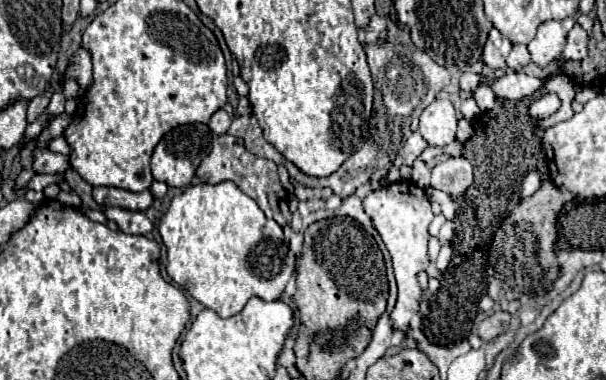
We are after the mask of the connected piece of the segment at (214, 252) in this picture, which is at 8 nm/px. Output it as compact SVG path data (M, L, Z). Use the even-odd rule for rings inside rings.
M220 182L216 186L196 184L174 196L168 212L158 223L158 230L168 250L168 276L178 286L188 290L202 306L214 310L220 318L238 314L252 296L266 302L278 300L288 278L294 272L294 260L288 254L288 244L284 242L282 228L274 220L268 220L258 204L234 182Z

